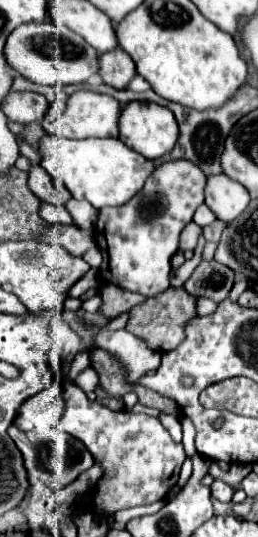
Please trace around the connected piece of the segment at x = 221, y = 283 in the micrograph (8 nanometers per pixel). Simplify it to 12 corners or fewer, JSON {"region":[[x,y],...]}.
{"region":[[202,261],[184,289],[216,303],[228,297],[234,271]]}

